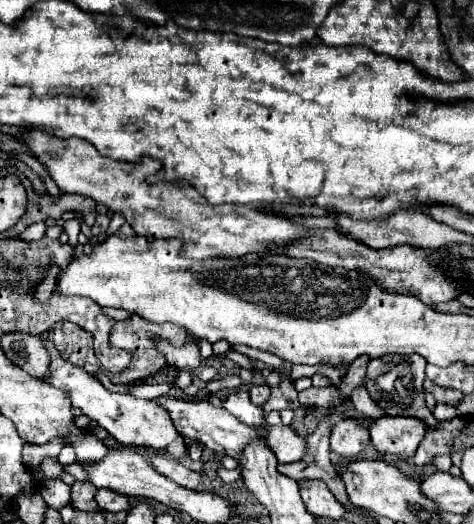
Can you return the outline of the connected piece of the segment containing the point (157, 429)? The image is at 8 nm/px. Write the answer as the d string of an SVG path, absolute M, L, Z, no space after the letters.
M44 340L43 342L51 357L50 373L52 375L50 375L48 383L52 383L58 389L66 391L68 397L72 399L72 405L82 409L82 413L86 417L90 417L94 423L98 423L98 427L106 429L120 445L154 447L154 449L162 449L162 451L170 453L170 455L174 455L176 459L186 457L186 451L188 451L186 439L180 437L180 433L174 431L168 413L160 405L156 405L154 401L136 399L132 395L108 391L96 377L86 373L82 367L70 365L68 361L62 361L51 341Z

